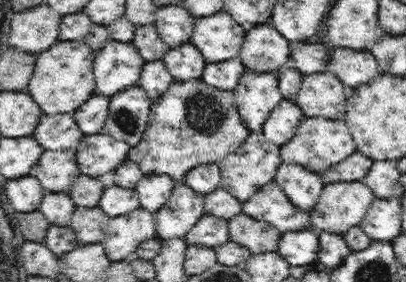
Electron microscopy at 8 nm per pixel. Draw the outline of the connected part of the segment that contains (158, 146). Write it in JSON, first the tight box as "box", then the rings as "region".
{"box":[127,79,250,183],"region":[[[193,79],[184,83],[173,82],[168,91],[152,100],[149,118],[148,128],[144,130],[140,142],[131,147],[127,158],[136,162],[145,175],[167,174],[177,183],[182,182],[186,173],[198,164],[219,163],[224,157],[240,148],[250,133],[240,117],[234,91],[212,87],[202,79]]]}

